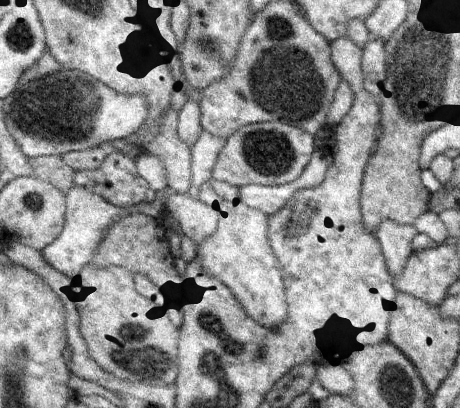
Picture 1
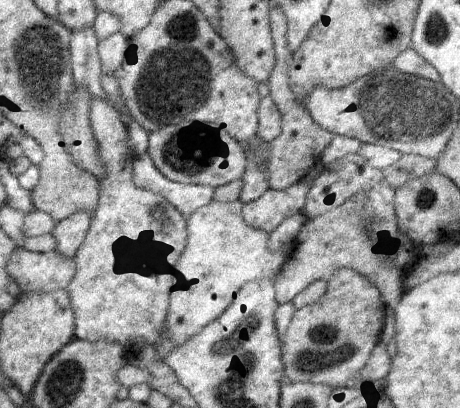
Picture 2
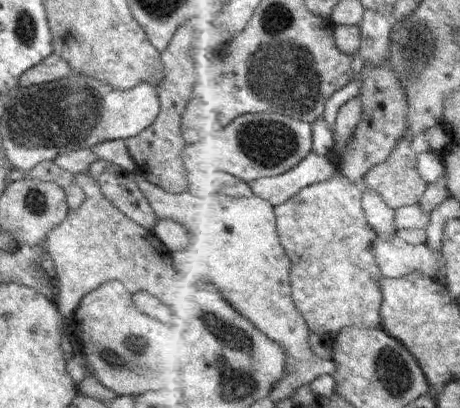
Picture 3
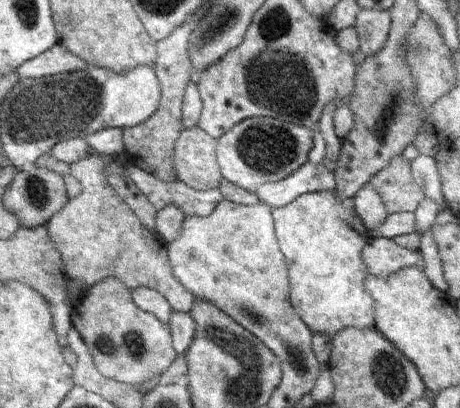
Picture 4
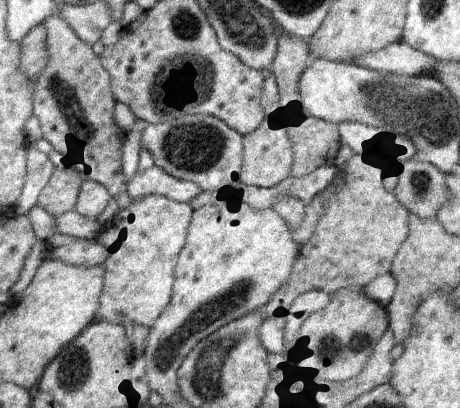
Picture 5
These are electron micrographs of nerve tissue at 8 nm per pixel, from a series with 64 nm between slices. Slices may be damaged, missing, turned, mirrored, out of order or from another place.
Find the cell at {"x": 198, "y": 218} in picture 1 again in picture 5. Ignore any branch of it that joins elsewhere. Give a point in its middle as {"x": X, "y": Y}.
{"x": 259, "y": 198}

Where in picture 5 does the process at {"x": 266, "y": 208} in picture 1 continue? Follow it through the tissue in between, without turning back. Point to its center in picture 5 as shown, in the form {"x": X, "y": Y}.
{"x": 154, "y": 182}

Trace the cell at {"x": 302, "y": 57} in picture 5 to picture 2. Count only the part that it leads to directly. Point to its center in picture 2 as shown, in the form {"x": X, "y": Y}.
{"x": 298, "y": 147}

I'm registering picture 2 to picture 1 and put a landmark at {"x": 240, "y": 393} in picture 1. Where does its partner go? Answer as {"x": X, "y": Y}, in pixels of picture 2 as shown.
{"x": 219, "y": 393}

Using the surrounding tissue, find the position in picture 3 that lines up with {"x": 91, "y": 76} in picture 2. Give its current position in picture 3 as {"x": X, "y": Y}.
{"x": 368, "y": 69}

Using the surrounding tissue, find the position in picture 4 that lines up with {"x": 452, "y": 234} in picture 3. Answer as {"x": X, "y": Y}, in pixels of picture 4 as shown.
{"x": 452, "y": 241}

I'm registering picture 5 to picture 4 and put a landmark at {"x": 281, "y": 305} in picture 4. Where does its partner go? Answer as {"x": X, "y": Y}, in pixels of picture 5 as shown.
{"x": 178, "y": 305}

